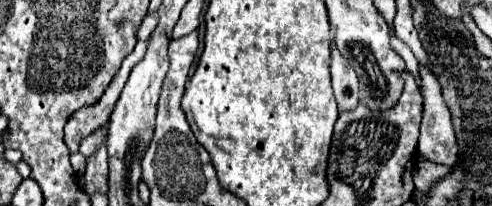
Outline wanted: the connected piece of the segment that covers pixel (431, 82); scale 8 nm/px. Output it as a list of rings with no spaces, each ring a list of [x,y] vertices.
[[[420,65],[418,69],[420,69],[422,97],[424,97],[418,153],[424,159],[434,159],[436,163],[444,163],[450,167],[456,163],[456,155],[458,155],[450,111],[442,99],[438,77],[432,71],[428,71],[428,65]]]

